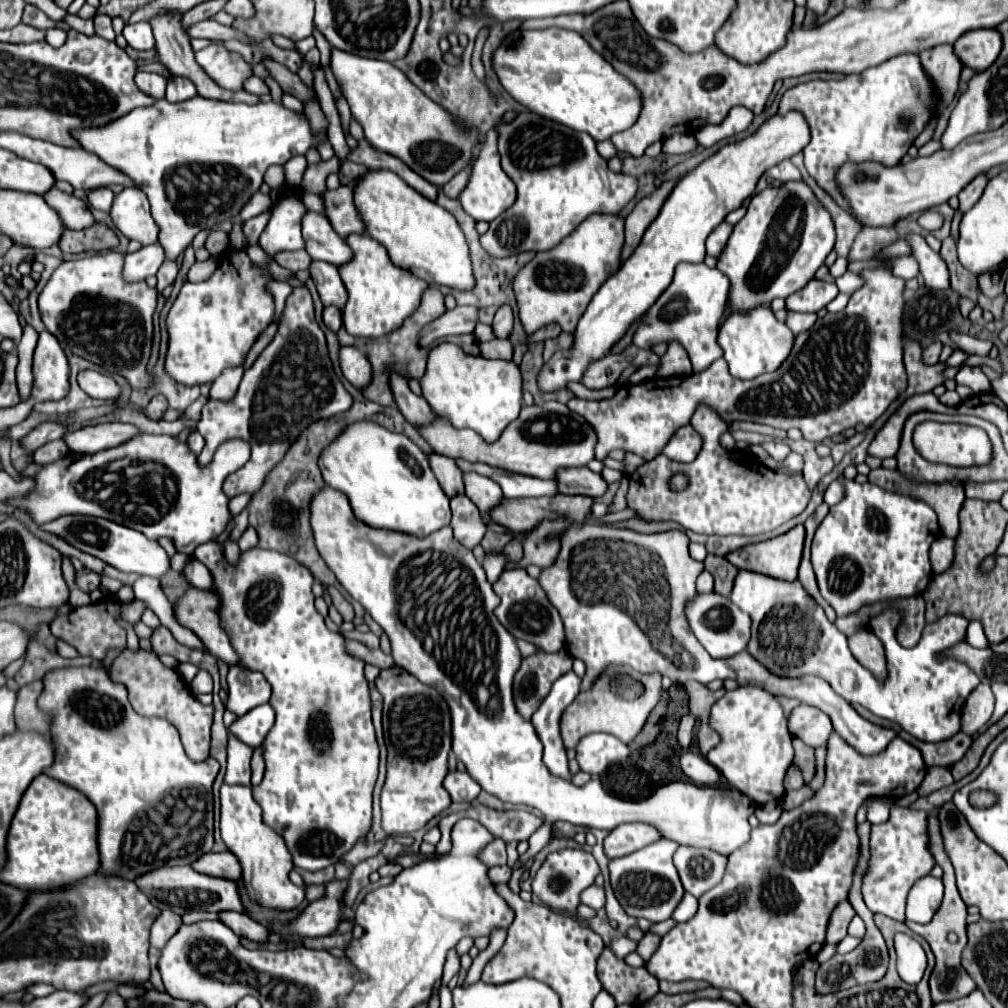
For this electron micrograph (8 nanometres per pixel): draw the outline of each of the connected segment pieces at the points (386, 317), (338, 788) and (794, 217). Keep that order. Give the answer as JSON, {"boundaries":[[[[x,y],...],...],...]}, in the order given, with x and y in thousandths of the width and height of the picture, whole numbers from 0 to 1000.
{"boundaries":[[[[346,234],[344,242],[350,246],[352,254],[346,262],[338,264],[336,266],[336,272],[338,272],[338,278],[346,290],[346,298],[340,306],[340,323],[342,327],[352,333],[352,335],[360,335],[360,337],[368,337],[368,335],[378,335],[386,329],[392,329],[394,325],[398,325],[400,317],[404,317],[418,302],[418,294],[420,290],[426,286],[420,278],[408,274],[404,268],[398,268],[394,264],[390,264],[390,260],[386,258],[382,246],[372,240],[368,234]]],[[[215,538],[195,542],[191,554],[201,558],[213,573],[211,585],[219,591],[219,619],[229,631],[239,661],[259,667],[271,683],[267,698],[275,714],[259,738],[263,754],[261,776],[251,782],[251,792],[261,802],[261,813],[281,829],[295,861],[313,865],[334,857],[368,821],[368,788],[374,774],[376,742],[368,718],[362,657],[344,647],[342,633],[336,627],[328,627],[322,621],[320,611],[311,601],[309,581],[313,573],[295,556],[279,548],[249,544],[239,550],[235,562],[229,562],[221,552],[221,542]]],[[[779,181],[773,187],[759,187],[747,192],[741,204],[741,212],[729,222],[727,232],[711,256],[711,266],[725,278],[723,304],[727,312],[743,312],[745,306],[761,304],[769,296],[781,296],[803,278],[809,276],[813,264],[816,264],[820,252],[828,242],[828,226],[822,210],[811,200],[809,192],[799,181]]]]}

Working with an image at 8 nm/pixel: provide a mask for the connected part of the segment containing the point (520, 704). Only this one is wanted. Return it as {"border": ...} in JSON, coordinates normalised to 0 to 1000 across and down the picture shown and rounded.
{"border":[[[555,645],[551,649],[535,647],[519,655],[517,663],[509,675],[509,690],[515,708],[521,714],[527,714],[535,698],[545,688],[549,677],[566,665],[568,651],[563,645]]]}

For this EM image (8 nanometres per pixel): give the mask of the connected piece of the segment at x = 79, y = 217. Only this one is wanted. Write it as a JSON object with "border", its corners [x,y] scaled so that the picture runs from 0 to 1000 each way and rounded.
{"border":[[[49,188],[45,192],[47,202],[59,210],[59,214],[64,218],[64,224],[68,228],[80,228],[80,226],[90,226],[94,222],[92,212],[88,210],[86,202],[72,192],[64,192],[59,188]]]}

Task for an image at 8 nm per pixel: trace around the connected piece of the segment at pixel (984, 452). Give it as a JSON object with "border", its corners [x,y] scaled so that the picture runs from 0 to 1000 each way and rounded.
{"border":[[[916,419],[906,430],[909,446],[924,458],[936,458],[945,462],[967,462],[979,460],[983,454],[983,438],[973,425],[957,423],[957,421],[932,421],[932,419]]]}

